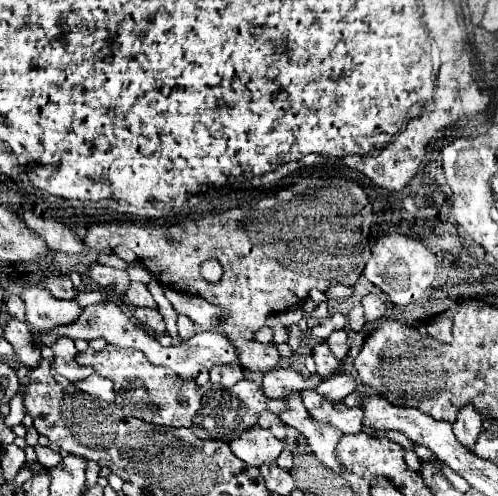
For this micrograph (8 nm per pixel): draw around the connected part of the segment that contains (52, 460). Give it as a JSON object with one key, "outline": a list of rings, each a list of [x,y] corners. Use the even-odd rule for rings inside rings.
{"outline":[[[34,446],[34,450],[36,450],[36,456],[38,456],[38,462],[44,468],[52,468],[62,460],[62,456],[58,452],[54,452],[52,448],[48,448],[48,446]]]}

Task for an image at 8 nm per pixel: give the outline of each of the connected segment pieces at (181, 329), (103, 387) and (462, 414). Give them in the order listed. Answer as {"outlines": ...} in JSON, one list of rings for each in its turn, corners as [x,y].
{"outlines":[[[[178,316],[178,334],[182,340],[188,340],[196,334],[196,326],[188,316]]],[[[98,374],[88,376],[86,380],[76,384],[80,390],[104,400],[104,402],[114,402],[114,390],[112,390],[112,382],[108,378],[102,378]]],[[[464,404],[454,422],[454,434],[458,442],[470,448],[476,442],[476,436],[482,432],[482,428],[482,416],[476,412],[472,404]]]]}

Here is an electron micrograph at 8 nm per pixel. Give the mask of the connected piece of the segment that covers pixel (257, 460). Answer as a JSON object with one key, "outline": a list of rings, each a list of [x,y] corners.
{"outline":[[[258,424],[248,428],[242,436],[230,442],[232,452],[240,460],[244,460],[250,466],[262,466],[262,464],[272,464],[276,456],[282,452],[282,442],[272,436],[272,432],[260,428]]]}

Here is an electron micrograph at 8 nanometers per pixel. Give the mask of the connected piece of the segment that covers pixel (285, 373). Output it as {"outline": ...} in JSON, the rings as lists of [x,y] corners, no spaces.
{"outline":[[[276,368],[264,374],[262,388],[264,388],[264,394],[270,398],[288,398],[292,392],[316,388],[320,382],[322,382],[320,374],[304,376],[294,368]]]}

